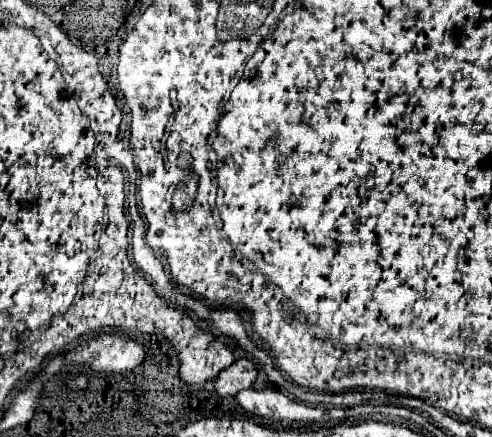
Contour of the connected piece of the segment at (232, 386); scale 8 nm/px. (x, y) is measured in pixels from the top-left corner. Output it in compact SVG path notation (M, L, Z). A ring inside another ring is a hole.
M238 359L218 375L214 387L220 397L234 397L234 393L252 387L256 377L258 377L256 363L250 359Z

